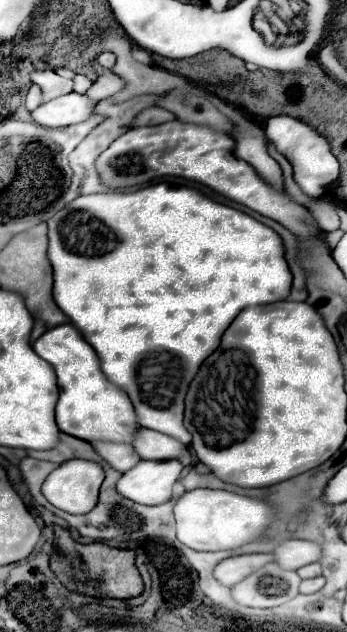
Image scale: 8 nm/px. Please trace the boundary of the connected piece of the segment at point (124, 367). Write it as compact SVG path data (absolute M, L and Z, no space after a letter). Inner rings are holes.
M156 183L150 187L144 187L134 193L96 193L96 195L82 195L68 203L62 211L58 211L52 219L48 219L48 259L54 269L54 299L56 305L70 317L72 325L84 335L84 339L94 347L94 351L100 357L102 371L104 375L124 389L136 409L138 423L140 427L154 429L166 435L172 435L174 439L180 439L184 445L190 445L192 435L186 431L182 425L182 415L184 415L184 397L188 393L188 387L192 379L196 377L196 371L200 369L202 361L216 351L220 345L220 339L232 319L246 307L250 305L266 305L274 301L282 301L290 293L292 285L292 273L290 267L284 259L284 245L280 237L270 237L270 229L262 225L260 221L252 219L250 215L226 207L222 203L212 201L210 197L202 195L198 189L192 187L170 187L166 183Z

